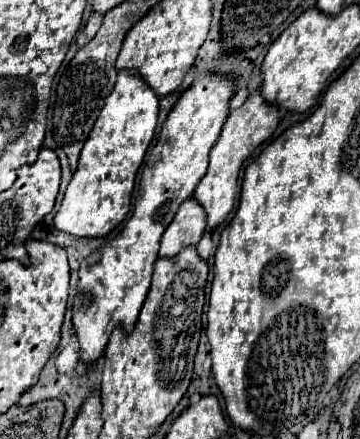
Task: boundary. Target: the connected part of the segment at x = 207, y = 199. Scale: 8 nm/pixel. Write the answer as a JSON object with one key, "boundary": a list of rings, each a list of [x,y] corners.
{"boundary":[[[260,89],[250,95],[244,105],[236,111],[232,111],[232,115],[226,119],[224,129],[220,133],[220,139],[216,141],[216,145],[210,151],[210,167],[208,173],[204,175],[204,179],[198,183],[196,191],[194,191],[194,199],[204,207],[206,211],[206,229],[204,233],[212,233],[214,229],[218,229],[226,217],[230,215],[232,207],[234,207],[234,199],[236,199],[236,185],[238,185],[238,173],[242,163],[256,151],[258,145],[262,145],[278,127],[278,107],[268,105],[262,97],[260,97]]]}

